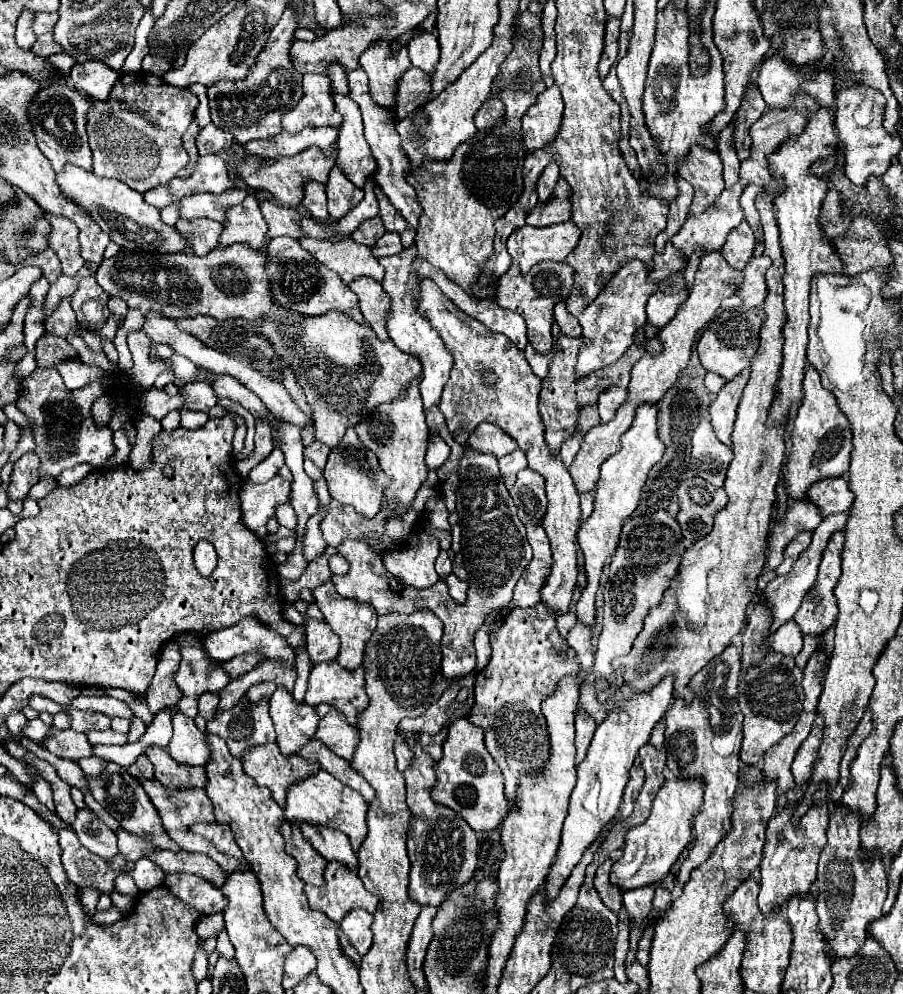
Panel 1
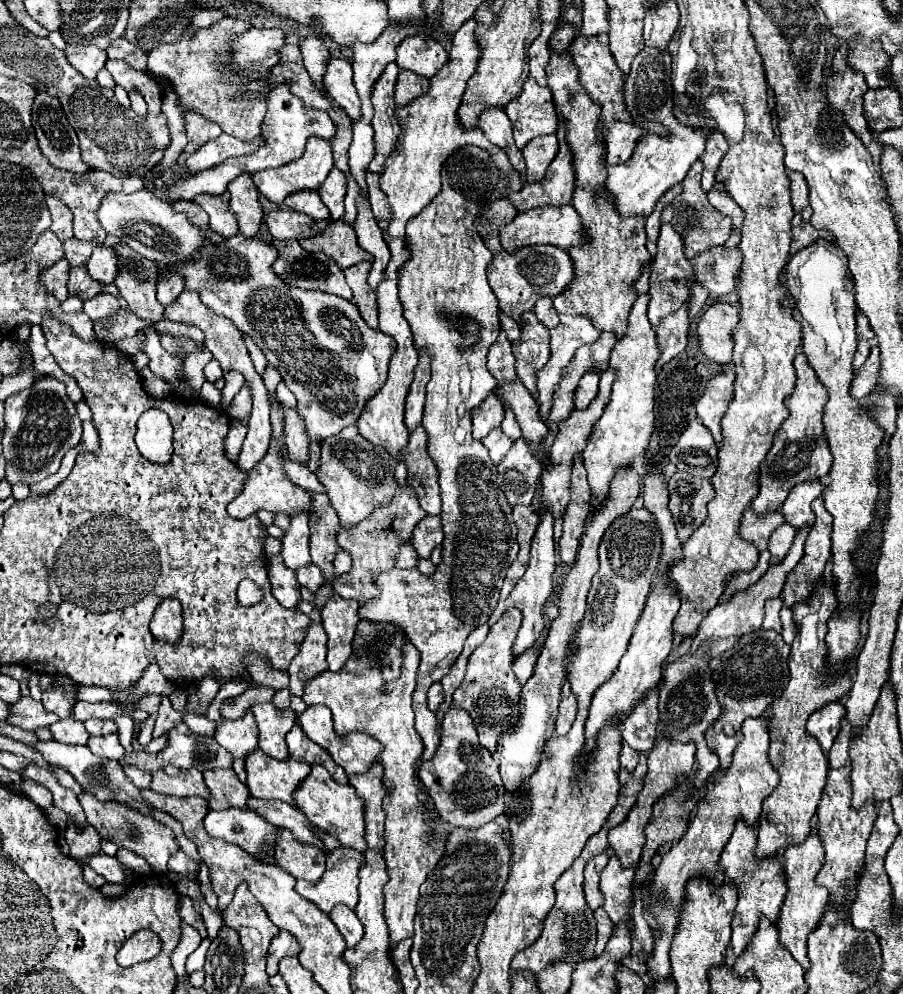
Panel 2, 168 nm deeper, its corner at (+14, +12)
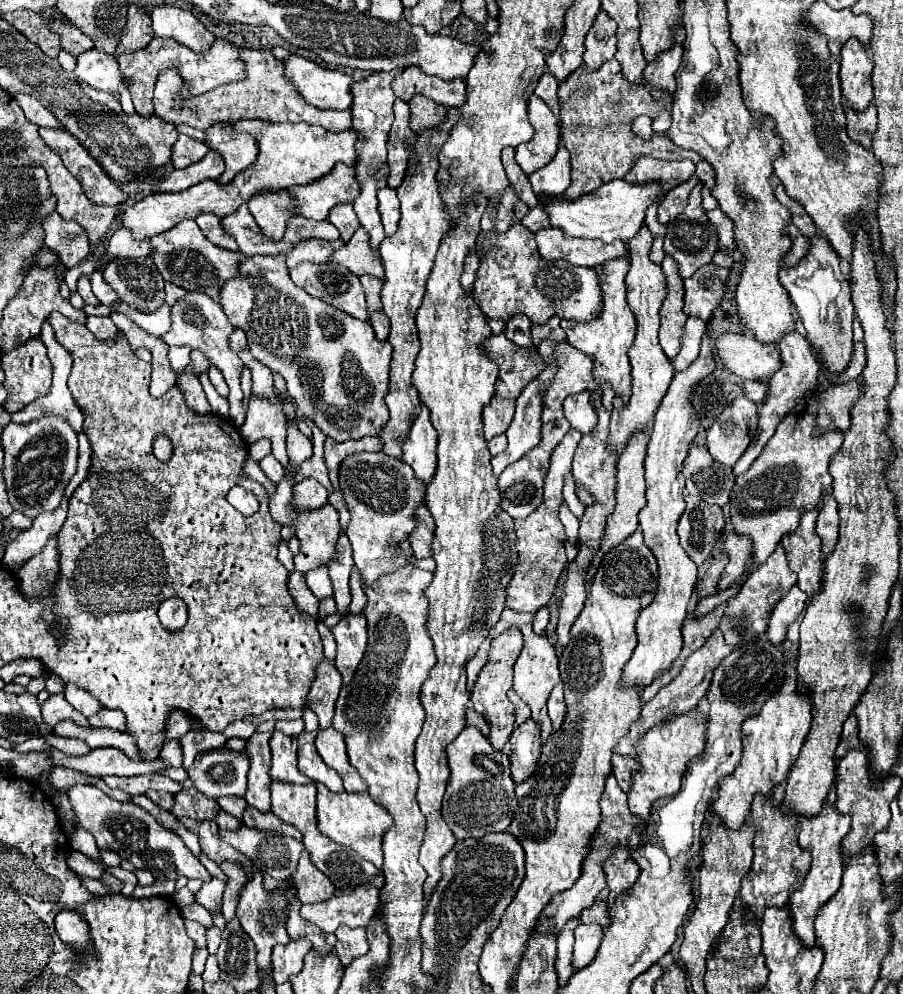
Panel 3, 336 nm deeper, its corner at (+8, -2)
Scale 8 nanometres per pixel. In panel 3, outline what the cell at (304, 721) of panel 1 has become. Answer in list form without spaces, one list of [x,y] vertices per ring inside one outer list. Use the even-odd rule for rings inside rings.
[[[274,730],[272,738],[270,738],[270,750],[272,750],[272,768],[270,768],[272,778],[284,780],[284,782],[294,782],[294,784],[312,782],[310,778],[306,778],[304,774],[298,772],[296,736],[286,736],[286,734]]]

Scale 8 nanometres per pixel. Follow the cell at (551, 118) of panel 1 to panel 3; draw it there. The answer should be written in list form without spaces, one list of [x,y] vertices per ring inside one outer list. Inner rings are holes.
[[[536,94],[530,96],[528,114],[534,126],[534,136],[530,142],[520,144],[516,148],[516,160],[526,174],[532,174],[534,170],[546,166],[550,158],[554,158],[560,146],[560,128],[558,118],[552,114],[548,104]]]

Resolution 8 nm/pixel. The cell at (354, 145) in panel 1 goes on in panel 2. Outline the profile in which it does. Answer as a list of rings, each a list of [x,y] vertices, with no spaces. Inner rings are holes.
[[[312,28],[312,32],[314,32],[314,36],[308,36],[308,38],[304,38],[300,42],[300,50],[302,50],[304,66],[306,66],[308,74],[310,74],[310,78],[314,80],[316,88],[320,88],[324,92],[322,76],[326,72],[326,62],[330,58],[330,52],[326,50],[326,46],[322,42],[322,36],[314,28]]]

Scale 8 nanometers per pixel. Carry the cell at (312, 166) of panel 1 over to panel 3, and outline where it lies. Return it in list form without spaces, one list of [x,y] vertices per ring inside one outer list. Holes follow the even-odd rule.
[[[336,164],[326,176],[286,190],[290,194],[292,210],[298,216],[326,220],[330,208],[340,202],[352,202],[358,194],[358,182],[354,182],[354,168]]]

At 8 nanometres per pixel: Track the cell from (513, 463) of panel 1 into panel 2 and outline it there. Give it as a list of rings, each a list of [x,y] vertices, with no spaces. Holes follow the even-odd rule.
[[[494,428],[484,440],[482,440],[482,444],[488,448],[488,452],[490,452],[490,458],[492,458],[492,462],[500,462],[502,460],[502,456],[510,450],[510,446],[512,446],[512,440],[500,430],[500,428]]]

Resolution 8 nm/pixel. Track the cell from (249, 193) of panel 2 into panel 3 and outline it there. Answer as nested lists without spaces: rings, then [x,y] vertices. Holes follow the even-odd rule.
[[[284,190],[256,192],[248,202],[248,210],[260,226],[262,234],[270,240],[280,240],[286,230],[286,220],[294,216],[290,214],[290,200]]]

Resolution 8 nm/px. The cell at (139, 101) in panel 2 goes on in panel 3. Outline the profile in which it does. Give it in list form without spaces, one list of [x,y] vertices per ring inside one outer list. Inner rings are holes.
[[[154,38],[150,42],[150,46],[138,50],[138,52],[130,52],[130,54],[120,54],[118,56],[118,64],[120,64],[120,72],[126,74],[132,80],[132,102],[134,108],[140,116],[150,118],[154,114],[152,108],[152,92],[154,92],[154,82],[156,76],[166,70],[166,68],[178,68],[180,76],[184,78],[184,82],[190,84],[190,92],[188,96],[198,96],[204,94],[212,88],[218,88],[222,84],[232,84],[232,82],[242,82],[246,78],[246,66],[240,60],[240,52],[242,48],[238,48],[236,44],[218,38],[214,42],[214,46],[206,52],[206,54],[194,54],[192,50],[188,50],[186,46],[174,42],[172,38]]]

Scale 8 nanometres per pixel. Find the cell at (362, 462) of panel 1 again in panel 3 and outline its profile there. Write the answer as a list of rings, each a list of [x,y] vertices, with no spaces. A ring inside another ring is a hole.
[[[354,452],[346,456],[338,472],[340,490],[350,512],[346,536],[354,550],[354,564],[366,582],[374,582],[384,572],[404,566],[404,558],[394,558],[392,542],[406,538],[418,526],[414,512],[424,504],[426,484],[416,478],[406,462],[396,462],[382,452]]]

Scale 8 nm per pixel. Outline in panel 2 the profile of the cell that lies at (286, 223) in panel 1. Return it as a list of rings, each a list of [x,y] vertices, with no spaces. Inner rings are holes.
[[[294,210],[268,212],[266,224],[276,240],[288,240],[288,238],[304,240],[304,238],[318,236],[320,232],[324,232],[324,228],[328,228],[328,222],[312,220],[310,216],[302,216],[300,212]]]

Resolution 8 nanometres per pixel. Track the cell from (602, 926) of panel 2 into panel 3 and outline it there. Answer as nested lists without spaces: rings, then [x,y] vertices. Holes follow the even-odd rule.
[[[580,924],[574,930],[574,936],[576,936],[576,944],[574,944],[572,966],[574,966],[574,970],[580,970],[594,960],[598,948],[600,948],[600,942],[604,938],[604,928],[602,926]]]

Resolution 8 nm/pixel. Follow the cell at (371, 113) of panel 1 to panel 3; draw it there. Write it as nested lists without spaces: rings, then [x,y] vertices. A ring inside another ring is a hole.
[[[290,54],[286,60],[286,76],[294,82],[298,92],[316,108],[338,108],[350,110],[352,92],[350,86],[354,82],[352,76],[342,74],[340,70],[328,70],[318,66],[316,62],[302,58],[298,54]]]

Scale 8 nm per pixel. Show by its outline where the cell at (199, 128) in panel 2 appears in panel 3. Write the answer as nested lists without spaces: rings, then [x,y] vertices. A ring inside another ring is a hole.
[[[180,134],[180,138],[172,146],[172,164],[174,164],[174,168],[186,168],[186,166],[202,160],[208,152],[210,152],[210,148],[204,142],[194,140],[186,134]]]

